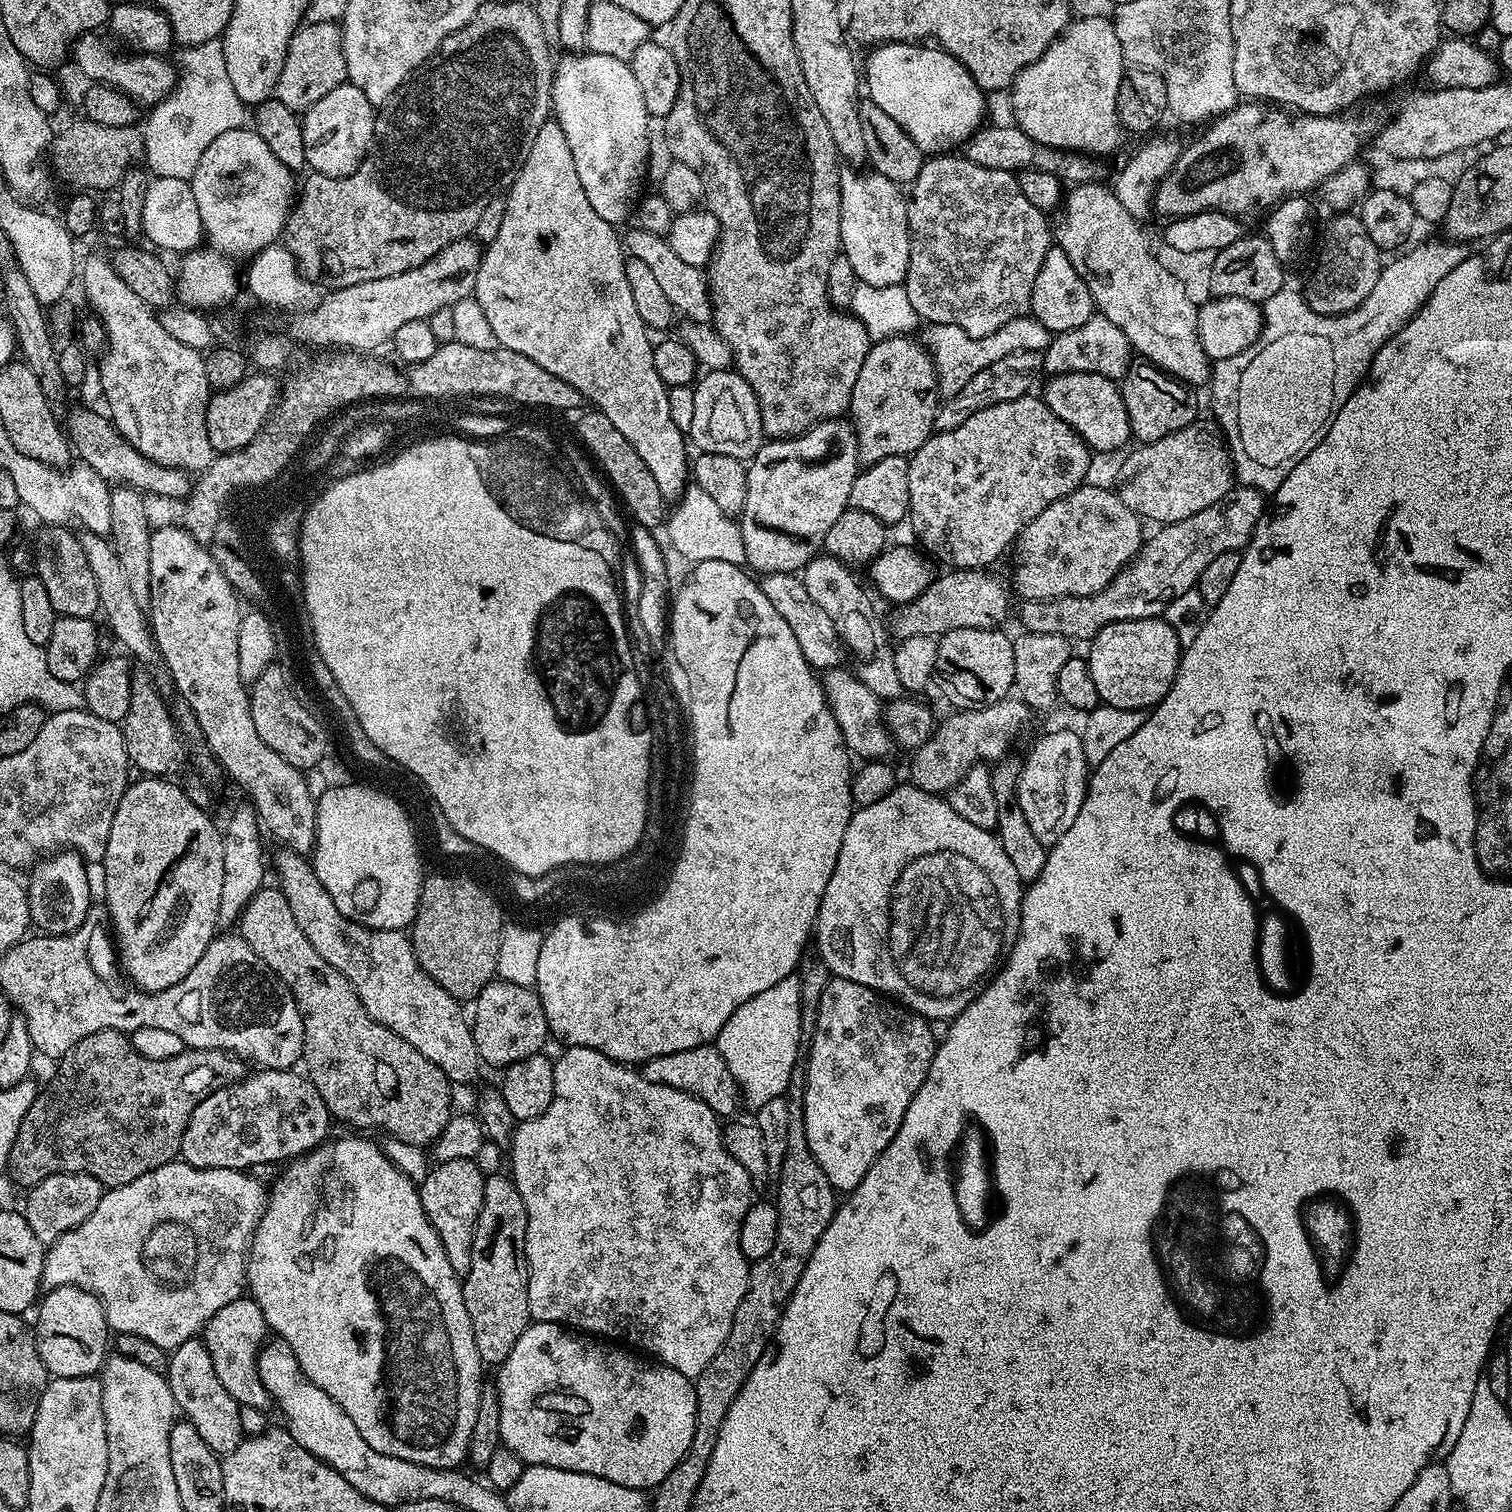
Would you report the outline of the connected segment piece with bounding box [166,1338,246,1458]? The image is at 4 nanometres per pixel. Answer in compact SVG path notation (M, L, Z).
M193 1338L171 1349L167 1357L166 1379L183 1419L192 1423L194 1430L198 1430L198 1435L202 1437L202 1442L206 1442L206 1446L210 1446L217 1456L229 1456L246 1436L244 1420L240 1417L242 1409L237 1400L230 1398L222 1382L218 1382L210 1350L206 1350L203 1339Z

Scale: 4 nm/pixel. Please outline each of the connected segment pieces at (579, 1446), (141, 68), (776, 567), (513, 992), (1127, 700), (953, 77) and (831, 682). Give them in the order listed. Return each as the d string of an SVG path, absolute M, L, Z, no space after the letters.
M539 1322L529 1323L528 1329L514 1342L514 1350L499 1365L494 1381L494 1387L498 1394L498 1426L500 1427L500 1443L505 1448L509 1448L518 1458L524 1460L525 1465L531 1466L541 1464L550 1466L558 1470L570 1470L571 1472L581 1472L591 1476L601 1476L618 1486L627 1488L638 1488L641 1490L655 1490L678 1466L680 1459L690 1450L690 1442L694 1442L694 1426L696 1425L696 1386L689 1377L678 1374L670 1366L651 1359L639 1360L627 1347L617 1346L612 1342L601 1342L596 1338L589 1338L584 1334L577 1334L569 1330L563 1324L541 1324Z
M85 34L76 41L70 56L73 61L76 59L85 81L109 84L111 88L133 97L140 106L155 106L171 94L178 83L178 68L173 61L171 64L163 55L133 54L131 51L121 50L115 43L112 44L107 44L100 34Z
M844 418L813 424L801 436L791 436L788 440L769 439L763 443L756 456L747 461L746 506L738 517L747 563L764 568L765 573L796 574L803 570L821 551L830 526L834 526L834 522L838 522L838 518L848 511L850 486L854 486L859 464L856 429Z
M493 978L476 995L474 1007L476 1020L474 1016L470 1027L474 1046L485 1065L493 1064L497 1070L503 1070L522 1058L539 1056L545 1051L544 1043L550 1040L550 1033L546 1010L542 1010L542 1002L535 987Z
M1155 616L1114 622L1103 628L1099 636L1093 636L1087 648L1086 659L1090 678L1094 678L1094 687L1097 688L1101 701L1107 707L1118 710L1151 710L1160 704L1174 682L1182 655L1178 634L1174 634L1174 630L1164 619Z
M893 42L873 47L866 72L867 99L877 104L925 154L948 154L967 144L982 126L984 89L977 86L966 66L939 46Z
M847 667L827 669L823 673L824 693L828 696L828 705L838 722L838 730L842 730L842 738L846 742L849 753L861 761L884 760L894 749L892 733L884 722L882 701Z

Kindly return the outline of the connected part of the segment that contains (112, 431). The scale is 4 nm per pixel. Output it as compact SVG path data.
M69 407L66 412L66 435L75 455L91 469L96 470L110 485L136 488L149 497L165 496L168 500L179 502L188 496L194 480L183 468L167 468L138 454L138 450L130 446L128 439L117 430L107 415L99 416L92 408L71 408Z

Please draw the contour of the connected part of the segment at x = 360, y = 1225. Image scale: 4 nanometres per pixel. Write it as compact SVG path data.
M344 1136L341 1140L329 1139L312 1151L285 1163L271 1184L268 1203L252 1236L252 1244L248 1247L246 1285L251 1299L258 1302L269 1329L275 1335L277 1332L280 1335L277 1337L288 1344L290 1350L294 1350L298 1366L302 1366L306 1378L314 1382L314 1386L326 1390L326 1394L330 1394L330 1398L334 1398L334 1402L338 1402L338 1406L350 1414L354 1426L358 1426L358 1434L362 1434L362 1438L366 1438L366 1442L374 1446L378 1454L390 1454L390 1458L418 1462L427 1468L459 1469L468 1459L470 1434L474 1430L474 1418L478 1415L482 1365L478 1346L474 1346L470 1314L466 1314L461 1277L454 1274L454 1266L450 1266L446 1250L442 1250L442 1242L434 1226L430 1226L426 1210L422 1210L417 1181L402 1174L400 1167L384 1153L379 1143L359 1140L356 1136Z

